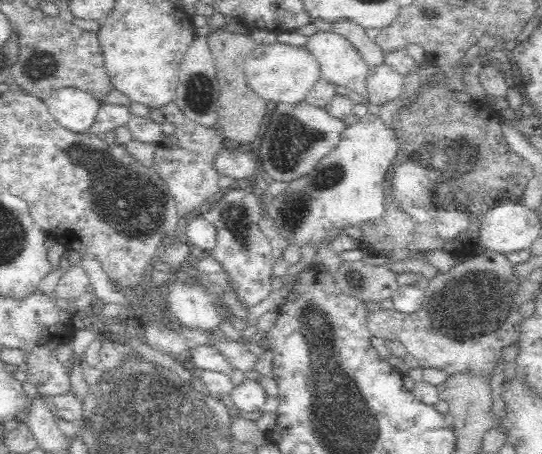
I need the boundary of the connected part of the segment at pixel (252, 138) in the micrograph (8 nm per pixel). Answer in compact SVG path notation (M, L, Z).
M222 29L216 30L208 38L208 46L213 58L213 65L218 76L219 97L217 102L216 131L226 141L232 140L239 146L250 146L260 142L262 128L267 123L266 110L268 106L260 100L248 87L245 80L243 64L246 57L252 52L255 45L254 39L248 34L229 34Z

